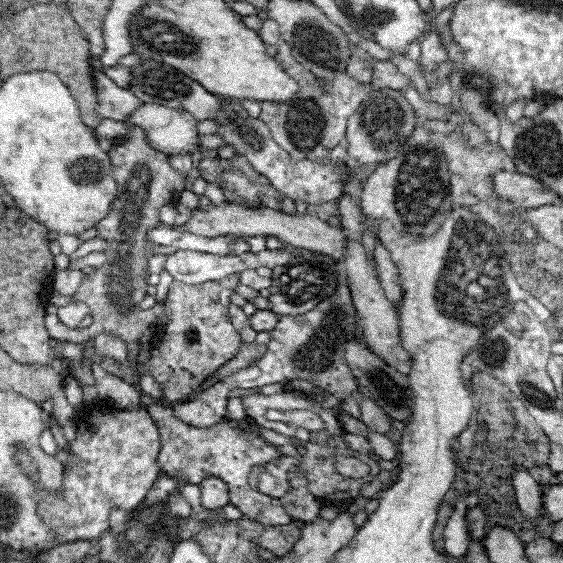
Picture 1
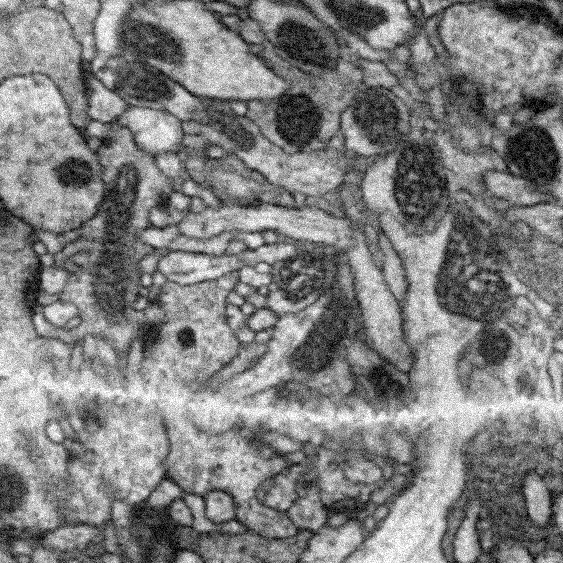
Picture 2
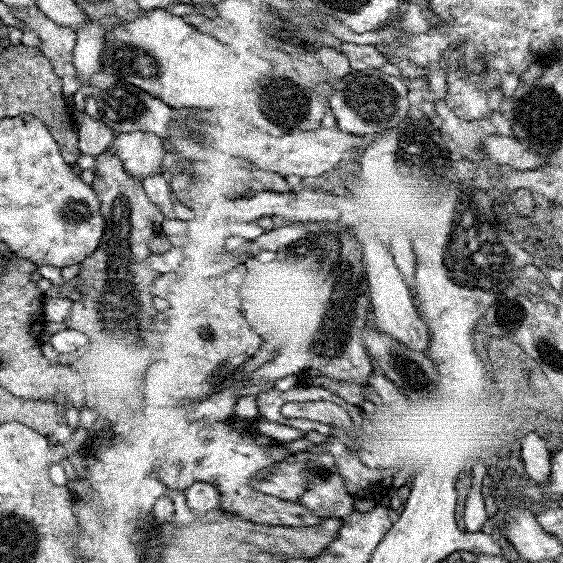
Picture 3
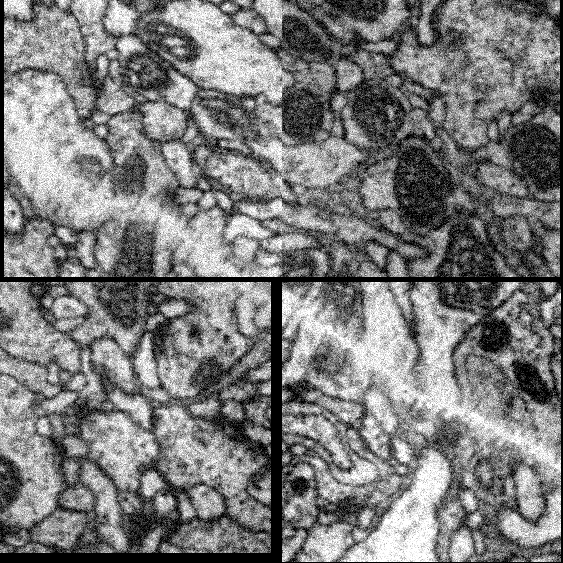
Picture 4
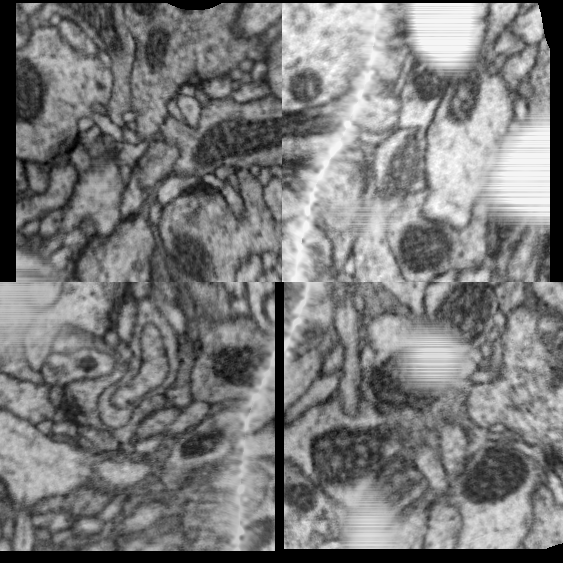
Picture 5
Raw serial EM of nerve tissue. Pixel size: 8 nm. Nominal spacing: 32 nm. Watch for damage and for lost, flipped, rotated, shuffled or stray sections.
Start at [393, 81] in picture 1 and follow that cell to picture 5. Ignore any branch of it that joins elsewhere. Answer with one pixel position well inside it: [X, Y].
[511, 293]

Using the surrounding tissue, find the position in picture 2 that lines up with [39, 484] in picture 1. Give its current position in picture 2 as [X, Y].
[43, 467]

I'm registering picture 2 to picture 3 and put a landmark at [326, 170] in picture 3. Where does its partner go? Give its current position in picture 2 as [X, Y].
[329, 192]

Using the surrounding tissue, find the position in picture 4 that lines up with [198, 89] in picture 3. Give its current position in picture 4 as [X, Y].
[228, 76]

